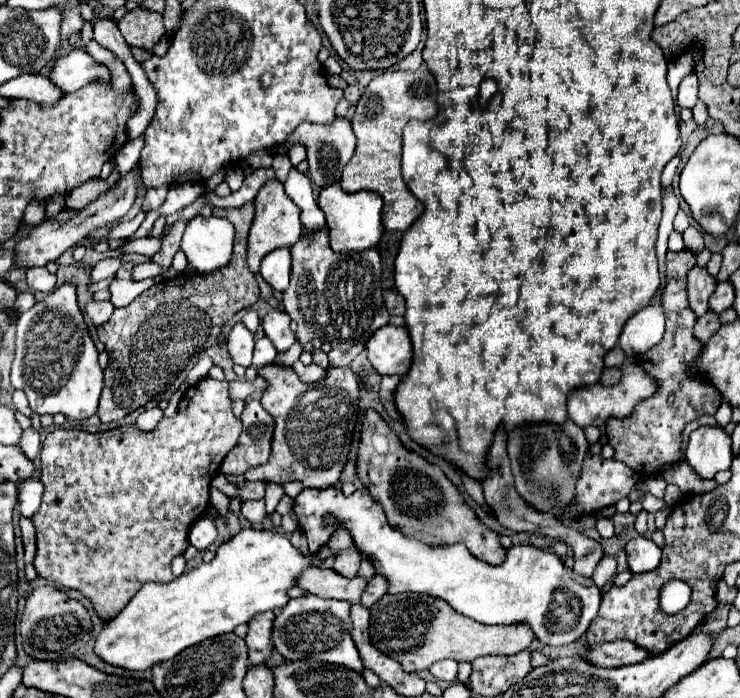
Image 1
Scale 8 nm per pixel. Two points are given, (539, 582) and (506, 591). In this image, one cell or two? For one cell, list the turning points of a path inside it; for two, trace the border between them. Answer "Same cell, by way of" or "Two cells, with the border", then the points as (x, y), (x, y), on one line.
Same cell, by way of (522, 585)

